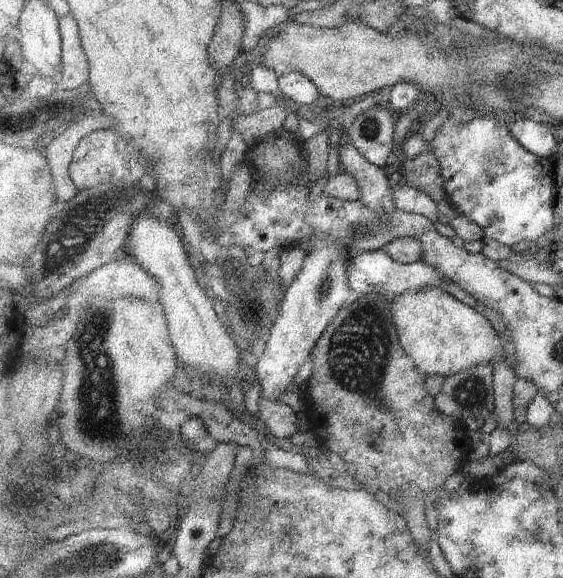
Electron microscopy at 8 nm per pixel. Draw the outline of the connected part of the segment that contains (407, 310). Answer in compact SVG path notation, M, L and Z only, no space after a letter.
M424 287L421 291L404 291L399 295L386 295L392 305L394 324L400 336L401 345L414 359L417 369L428 375L440 375L444 378L450 375L477 367L480 363L495 366L495 362L504 357L499 334L492 328L492 324L474 308L460 302L440 287Z

